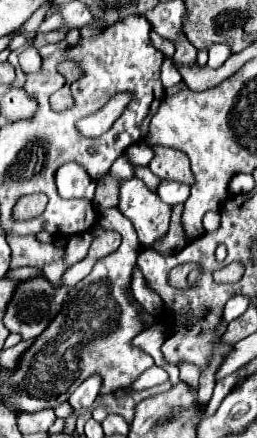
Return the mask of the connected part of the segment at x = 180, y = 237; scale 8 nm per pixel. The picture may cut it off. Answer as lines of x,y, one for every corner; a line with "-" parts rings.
176,205
172,209
172,221
170,221
170,231
168,235
162,239
162,249
158,249
160,253
172,253
172,251
180,251
186,245
186,231
182,229
182,205

